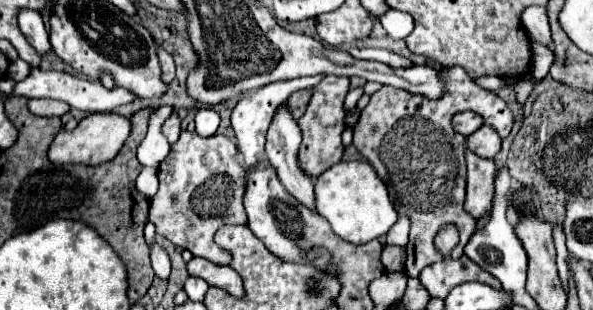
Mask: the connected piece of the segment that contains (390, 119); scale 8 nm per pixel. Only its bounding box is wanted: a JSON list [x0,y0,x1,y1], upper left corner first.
[354,68,514,278]

